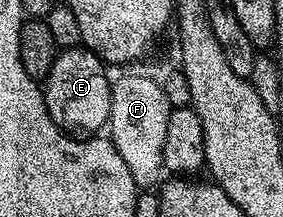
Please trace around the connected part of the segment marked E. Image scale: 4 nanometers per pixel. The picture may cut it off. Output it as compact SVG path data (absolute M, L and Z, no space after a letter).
M82 45L63 48L56 53L53 68L49 68L49 76L42 83L41 89L45 104L49 108L49 116L53 116L53 120L62 130L65 132L84 130L82 132L84 135L91 136L96 132L102 131L108 125L112 79L107 78L106 69L108 70L108 67L103 59L97 57L94 52L84 48Z

